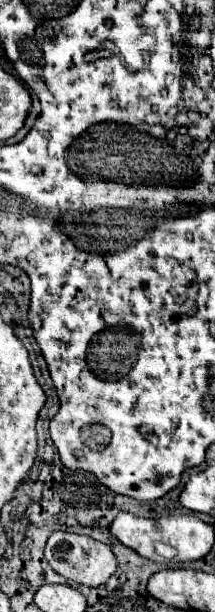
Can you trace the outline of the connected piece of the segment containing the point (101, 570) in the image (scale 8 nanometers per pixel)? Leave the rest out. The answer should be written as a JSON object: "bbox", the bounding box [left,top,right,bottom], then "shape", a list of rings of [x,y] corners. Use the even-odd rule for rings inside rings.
{"bbox":[45,530,117,588],"shape":[[[61,530],[53,532],[53,536],[47,540],[45,560],[65,580],[75,582],[75,584],[83,584],[83,586],[91,586],[91,588],[105,584],[109,580],[109,576],[117,570],[117,560],[115,560],[115,556],[107,544],[97,542],[89,536],[61,532]]]}

